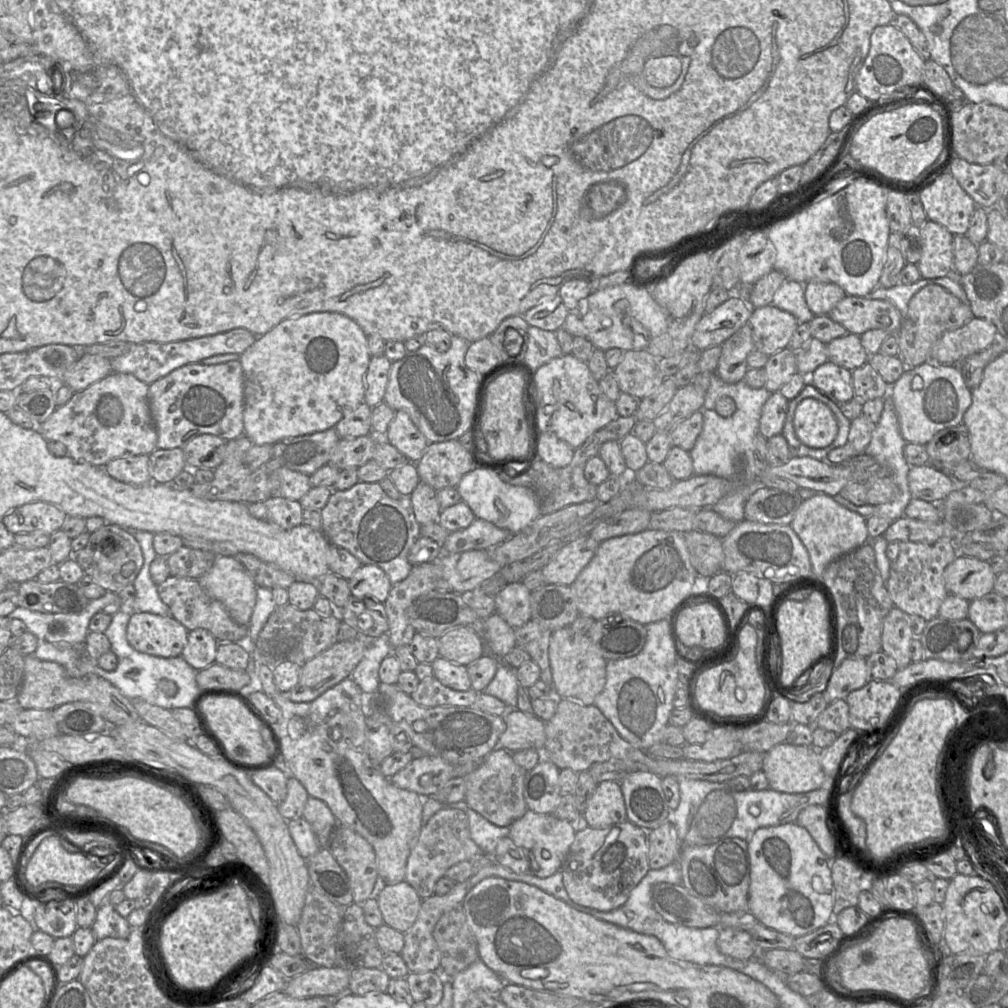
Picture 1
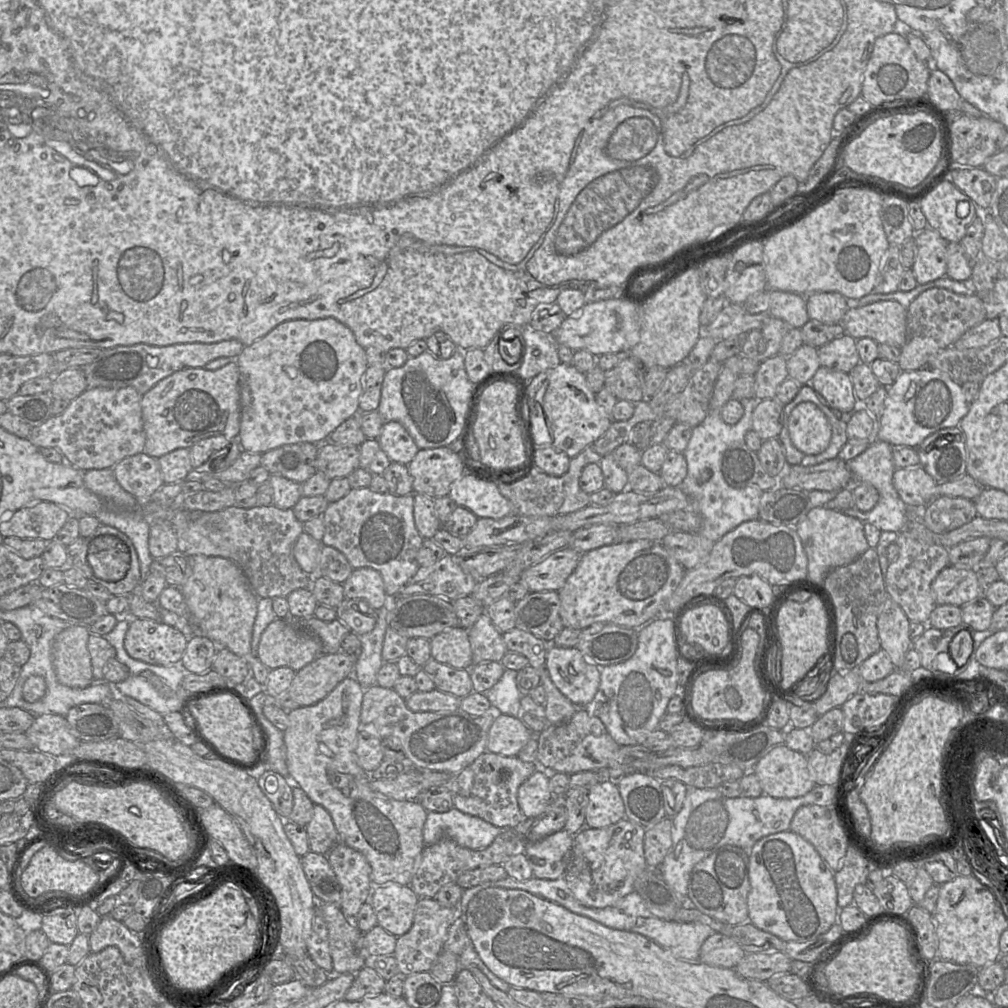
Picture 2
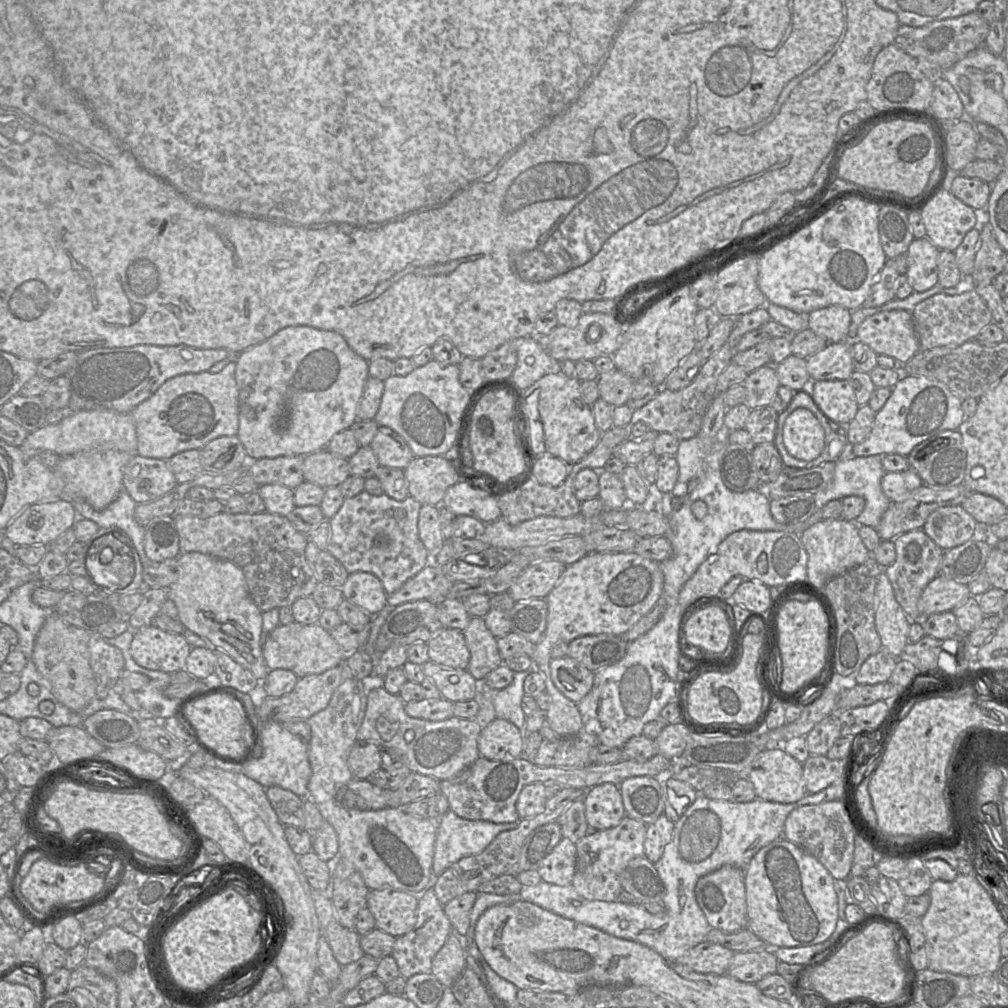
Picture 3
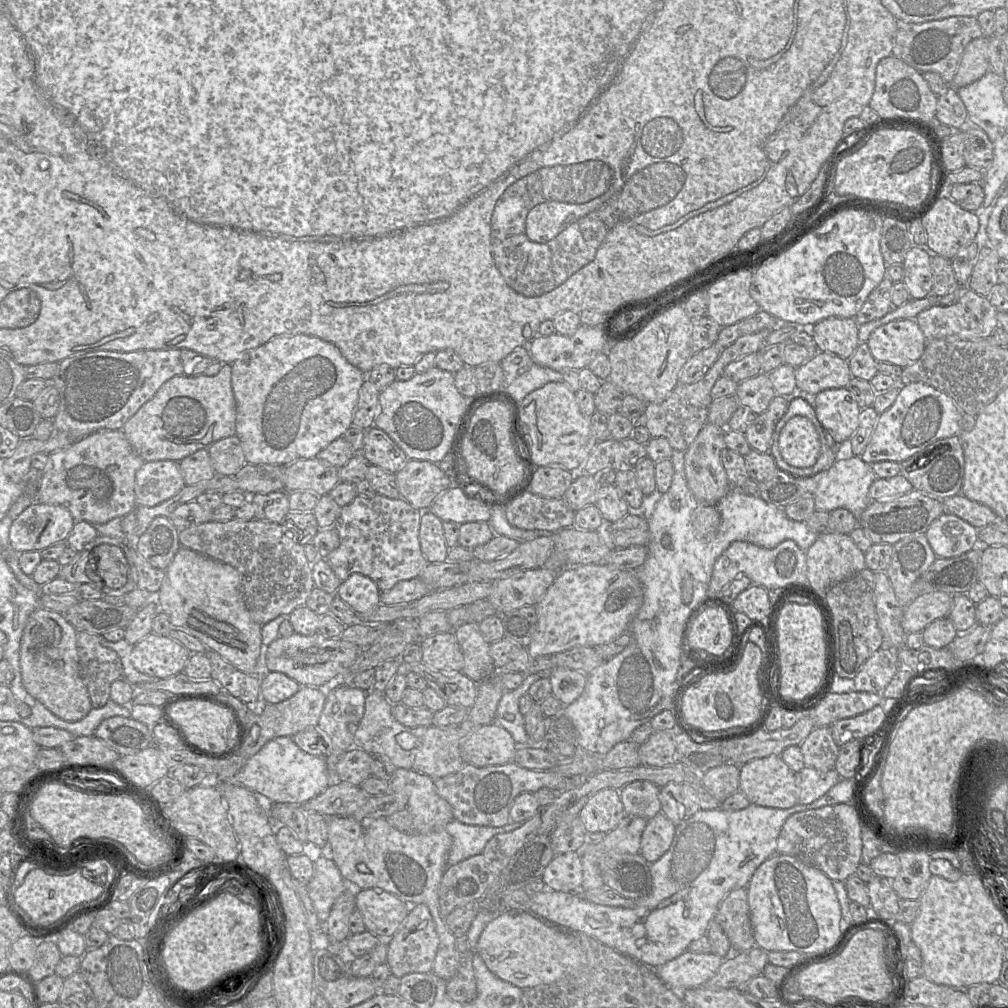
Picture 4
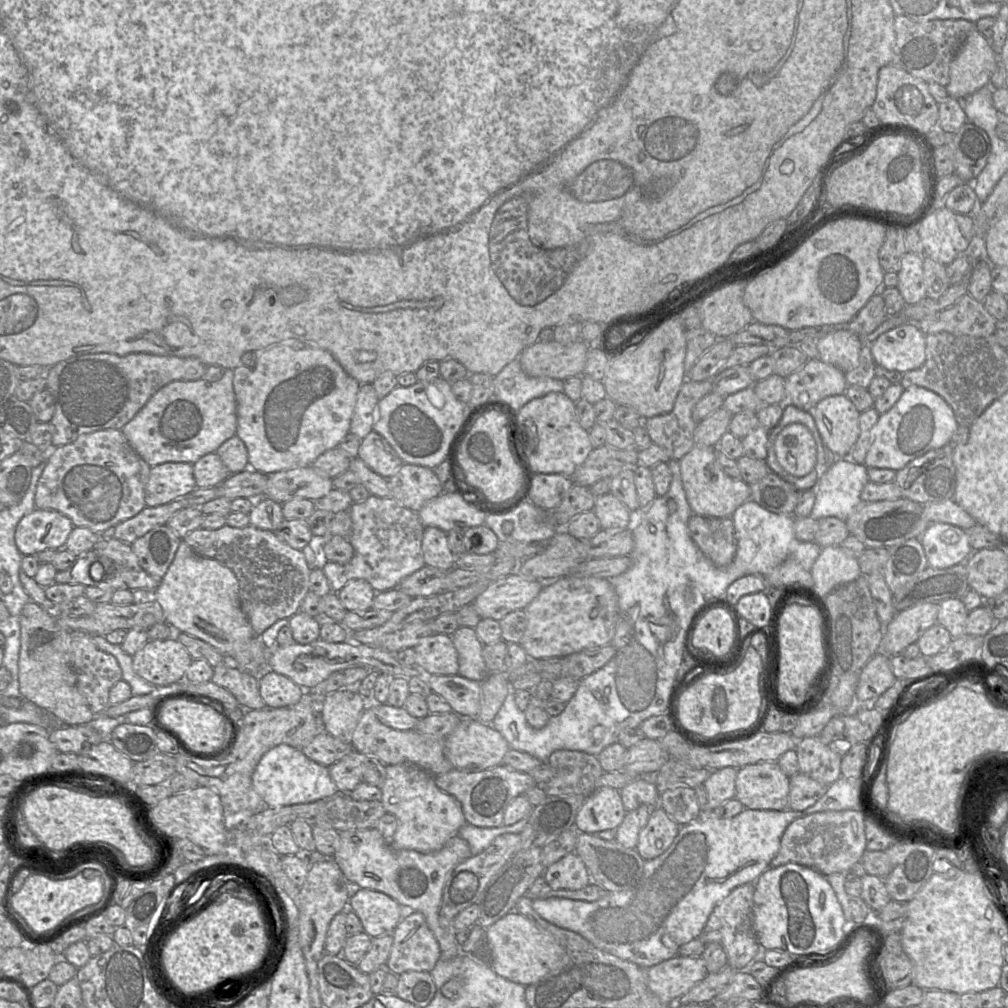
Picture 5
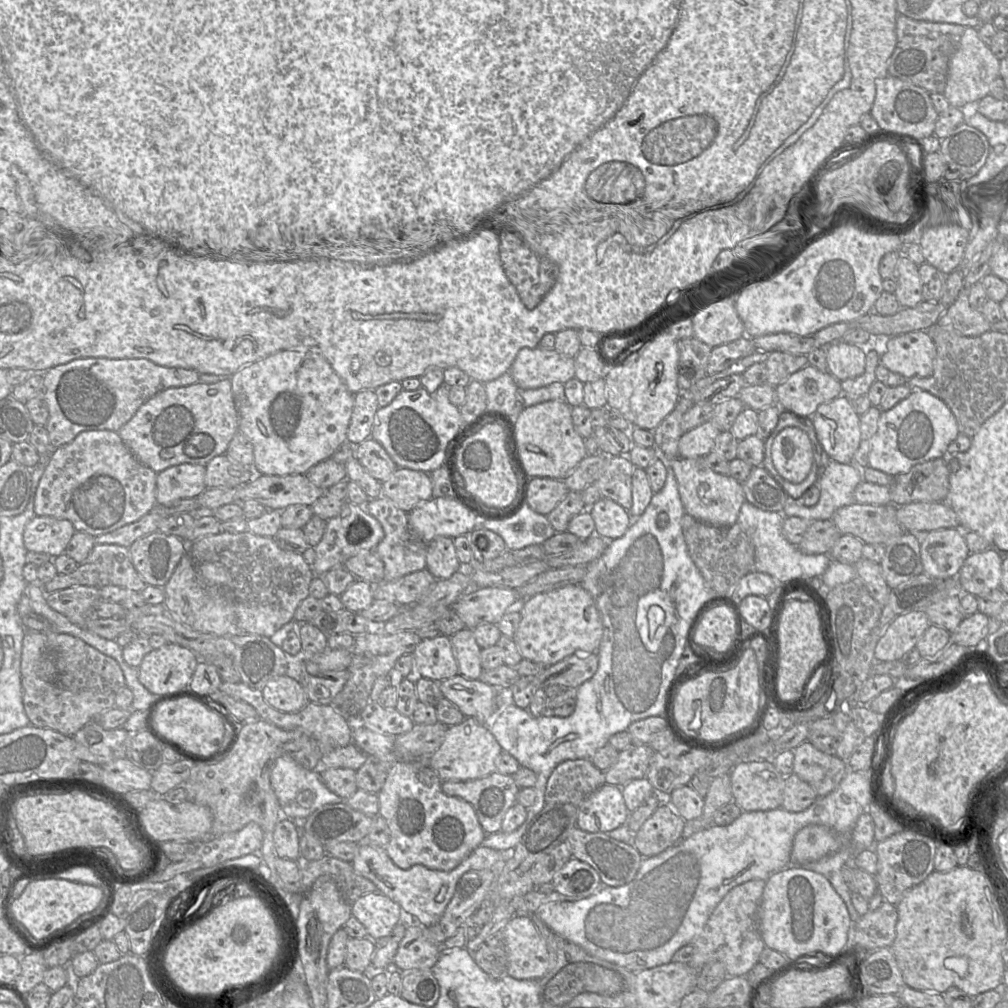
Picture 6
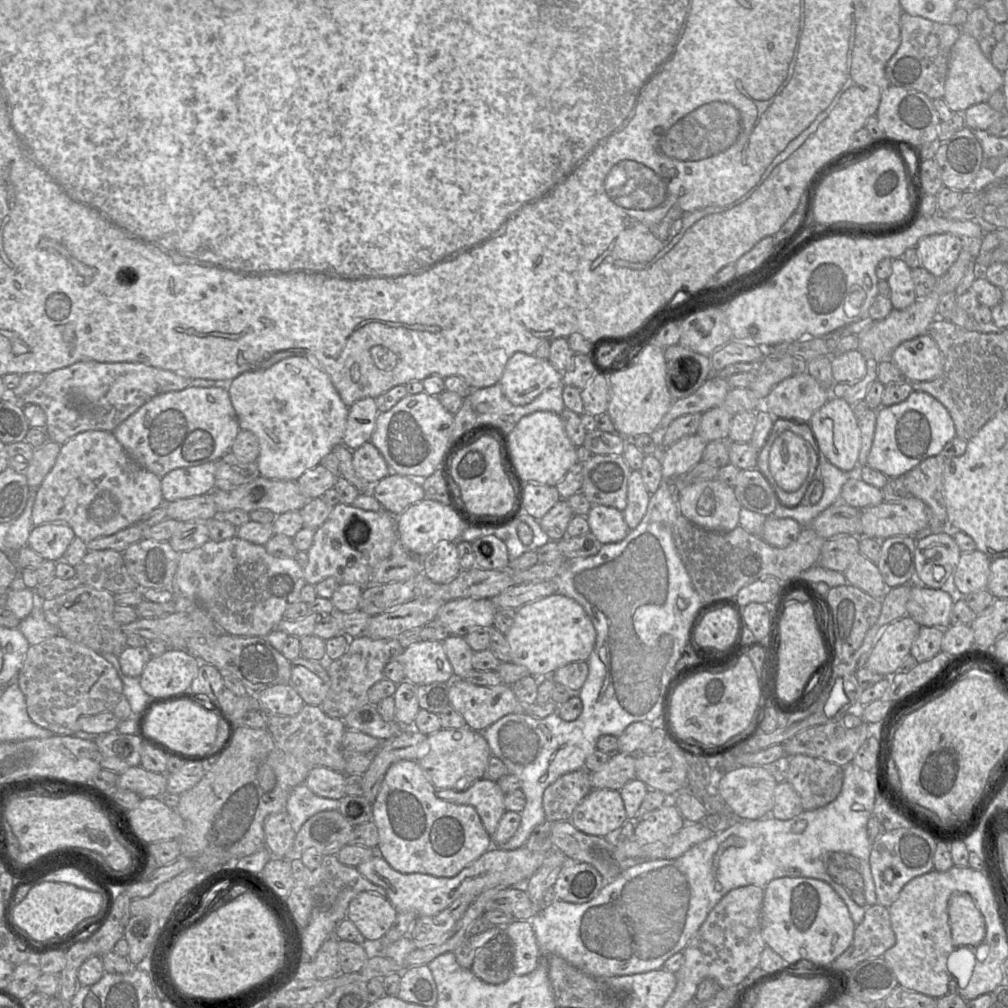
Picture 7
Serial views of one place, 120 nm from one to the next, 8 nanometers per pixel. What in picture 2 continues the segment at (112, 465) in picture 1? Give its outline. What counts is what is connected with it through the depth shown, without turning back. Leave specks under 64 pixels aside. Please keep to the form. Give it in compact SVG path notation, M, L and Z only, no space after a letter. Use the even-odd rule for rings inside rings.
M144 452L124 458L113 467L113 471L120 486L133 495L139 504L151 500L164 485L158 459Z

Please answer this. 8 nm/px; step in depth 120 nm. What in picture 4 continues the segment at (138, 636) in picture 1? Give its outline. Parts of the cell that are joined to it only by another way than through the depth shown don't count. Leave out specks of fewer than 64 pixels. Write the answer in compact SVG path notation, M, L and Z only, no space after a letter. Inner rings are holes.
M152 632L133 645L131 661L141 673L164 679L183 672L190 656L180 642Z

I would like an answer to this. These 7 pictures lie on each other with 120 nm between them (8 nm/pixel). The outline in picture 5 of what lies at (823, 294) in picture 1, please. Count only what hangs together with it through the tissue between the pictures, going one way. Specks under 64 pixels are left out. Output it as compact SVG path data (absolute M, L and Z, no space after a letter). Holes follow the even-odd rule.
M848 329L832 331L817 340L819 358L844 373L858 366L861 347L861 337Z

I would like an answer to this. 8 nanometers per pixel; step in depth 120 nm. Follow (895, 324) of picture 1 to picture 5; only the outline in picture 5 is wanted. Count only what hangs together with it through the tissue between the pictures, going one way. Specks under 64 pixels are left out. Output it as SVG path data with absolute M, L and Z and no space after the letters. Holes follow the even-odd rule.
M905 323L879 335L870 350L876 365L905 373L925 363L926 335L917 323Z

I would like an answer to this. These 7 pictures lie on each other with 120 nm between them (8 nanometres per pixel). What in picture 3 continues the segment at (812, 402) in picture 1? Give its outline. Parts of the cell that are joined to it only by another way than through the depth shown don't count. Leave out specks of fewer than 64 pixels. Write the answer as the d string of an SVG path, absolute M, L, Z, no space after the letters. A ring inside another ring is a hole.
M806 408L793 411L785 421L783 441L794 458L812 461L825 448L824 430L815 415Z

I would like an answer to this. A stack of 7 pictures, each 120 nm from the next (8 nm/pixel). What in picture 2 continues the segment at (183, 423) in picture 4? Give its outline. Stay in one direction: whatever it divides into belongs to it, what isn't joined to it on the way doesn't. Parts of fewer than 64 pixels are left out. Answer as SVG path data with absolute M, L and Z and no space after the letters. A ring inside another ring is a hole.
M236 361L217 370L185 368L160 380L142 395L142 418L146 433L144 453L159 459L176 449L190 448L198 441L223 436L228 440L238 440L240 431L240 372Z

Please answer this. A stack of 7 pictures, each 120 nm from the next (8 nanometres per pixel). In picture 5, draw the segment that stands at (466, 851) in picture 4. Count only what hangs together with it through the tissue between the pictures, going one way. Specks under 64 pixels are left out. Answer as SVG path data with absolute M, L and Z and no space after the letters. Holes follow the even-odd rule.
M523 818L512 825L501 825L499 827L476 827L466 823L458 832L458 836L467 841L472 856L483 852L491 842L499 835L505 833L520 833L528 823L528 818Z

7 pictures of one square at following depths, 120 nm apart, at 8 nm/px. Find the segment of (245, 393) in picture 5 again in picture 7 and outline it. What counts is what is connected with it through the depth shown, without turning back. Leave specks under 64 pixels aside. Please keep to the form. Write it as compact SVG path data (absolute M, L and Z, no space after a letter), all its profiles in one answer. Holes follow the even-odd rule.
M306 357L283 358L266 369L247 371L225 387L236 411L242 430L248 430L258 439L260 453L256 461L260 476L272 480L297 481L302 474L319 465L337 445L343 445L349 412L335 389L329 375Z

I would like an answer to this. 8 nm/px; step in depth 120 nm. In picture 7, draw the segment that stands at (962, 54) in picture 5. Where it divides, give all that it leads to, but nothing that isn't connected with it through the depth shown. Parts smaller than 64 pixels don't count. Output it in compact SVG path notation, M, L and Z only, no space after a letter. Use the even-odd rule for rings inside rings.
M962 32L951 48L944 86L944 100L953 112L964 112L972 105L987 102L991 95L1002 89L1004 76L980 49L979 40Z

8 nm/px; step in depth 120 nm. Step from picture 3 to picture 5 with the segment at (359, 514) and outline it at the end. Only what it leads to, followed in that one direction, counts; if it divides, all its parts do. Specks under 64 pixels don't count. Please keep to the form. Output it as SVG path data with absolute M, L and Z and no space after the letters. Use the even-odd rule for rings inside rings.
M369 495L367 499L361 502L352 503L349 513L351 517L351 532L348 540L354 550L353 557L345 564L325 562L322 568L332 592L338 593L349 580L353 579L366 580L376 593L391 590L397 588L405 577L426 565L422 555L422 537L426 527L421 523L417 512L400 505L391 497L381 498Z

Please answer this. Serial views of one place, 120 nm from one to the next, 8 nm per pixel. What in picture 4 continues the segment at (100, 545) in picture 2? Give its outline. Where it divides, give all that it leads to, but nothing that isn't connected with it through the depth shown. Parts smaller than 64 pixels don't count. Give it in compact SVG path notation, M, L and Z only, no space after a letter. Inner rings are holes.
M101 544L93 550L97 574L110 589L119 589L127 582L128 561L123 550L110 544Z

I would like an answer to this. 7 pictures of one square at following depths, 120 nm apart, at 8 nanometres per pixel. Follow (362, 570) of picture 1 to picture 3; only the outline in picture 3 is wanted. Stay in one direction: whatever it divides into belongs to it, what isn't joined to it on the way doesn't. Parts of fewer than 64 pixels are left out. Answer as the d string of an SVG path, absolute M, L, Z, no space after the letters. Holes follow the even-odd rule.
M369 572L350 573L341 590L345 599L371 616L379 613L387 605L388 595L382 582Z

